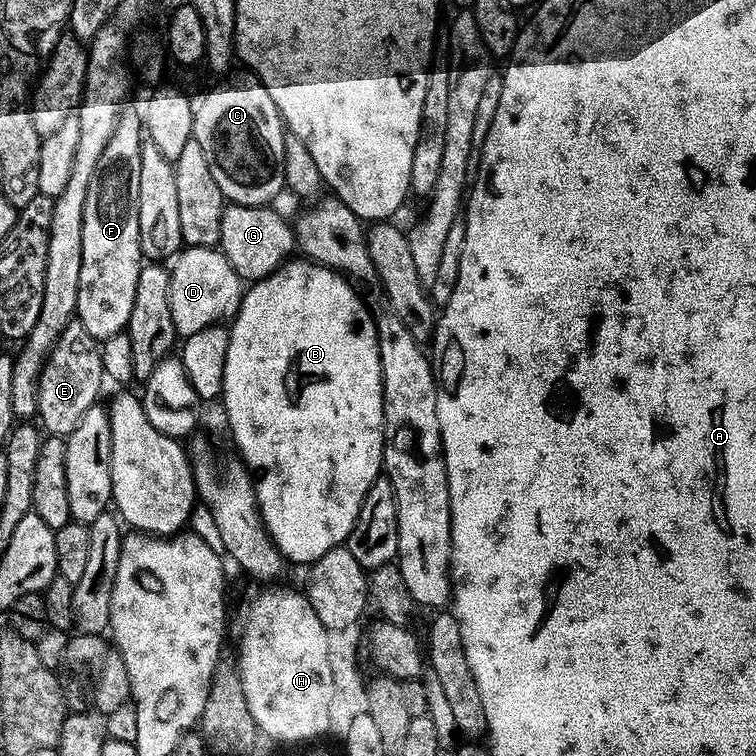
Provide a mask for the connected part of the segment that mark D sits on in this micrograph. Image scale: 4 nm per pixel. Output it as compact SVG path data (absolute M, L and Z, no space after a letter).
M185 247L171 261L169 274L169 306L173 322L181 337L194 334L206 326L231 317L240 306L242 281L223 252L215 247Z

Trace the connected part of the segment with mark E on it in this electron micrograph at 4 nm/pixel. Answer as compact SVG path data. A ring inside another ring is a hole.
M71 322L62 330L47 356L48 361L40 372L40 385L36 388L36 408L40 411L41 420L39 423L45 433L67 437L78 426L86 410L90 410L97 403L96 395L100 392L100 379L104 380L106 376L101 360L101 349L98 347L98 341L79 322Z

